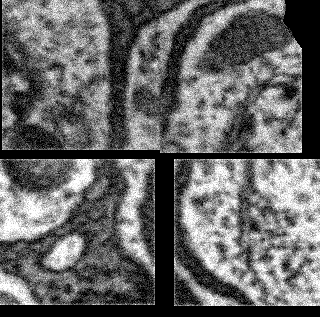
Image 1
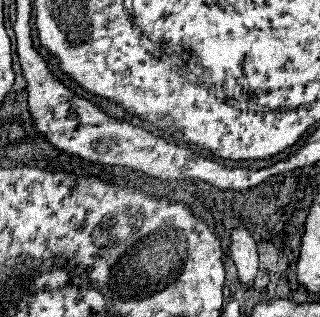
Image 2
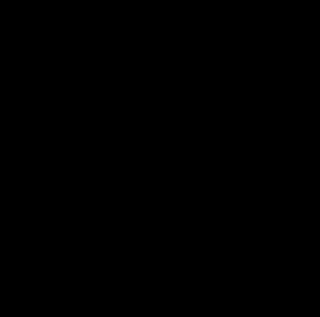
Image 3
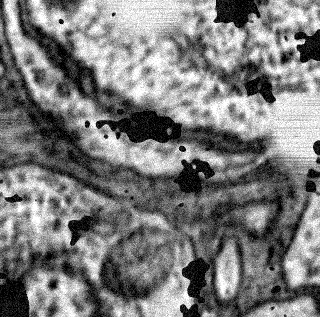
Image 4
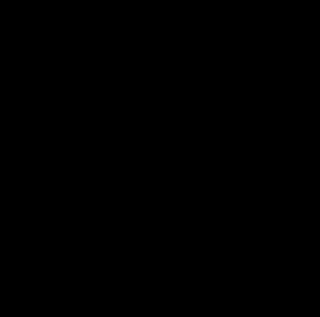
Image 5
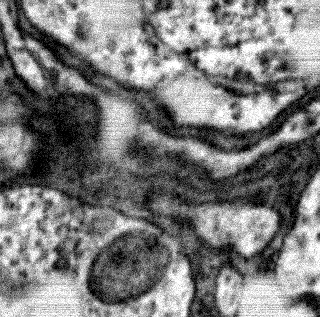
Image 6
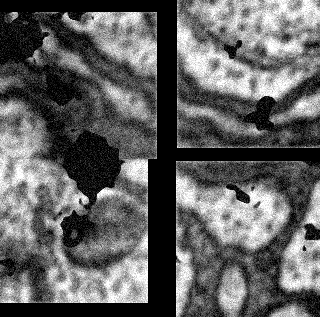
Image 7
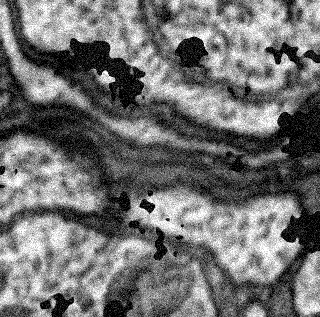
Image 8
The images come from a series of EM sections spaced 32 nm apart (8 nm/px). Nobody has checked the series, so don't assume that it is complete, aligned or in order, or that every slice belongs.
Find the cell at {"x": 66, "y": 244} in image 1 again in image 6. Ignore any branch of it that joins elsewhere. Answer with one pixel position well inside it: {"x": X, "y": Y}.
{"x": 229, "y": 283}

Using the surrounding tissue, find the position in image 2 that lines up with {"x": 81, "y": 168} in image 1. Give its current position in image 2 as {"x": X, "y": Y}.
{"x": 171, "y": 213}

